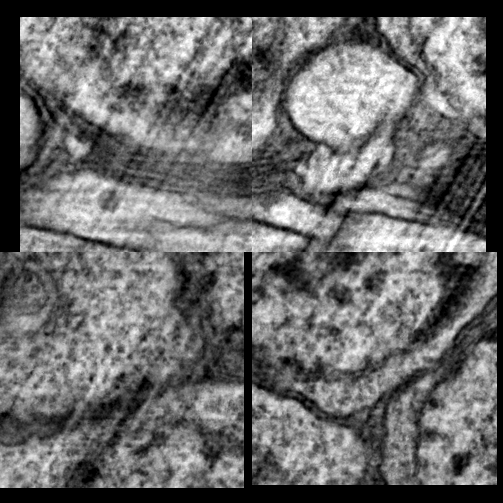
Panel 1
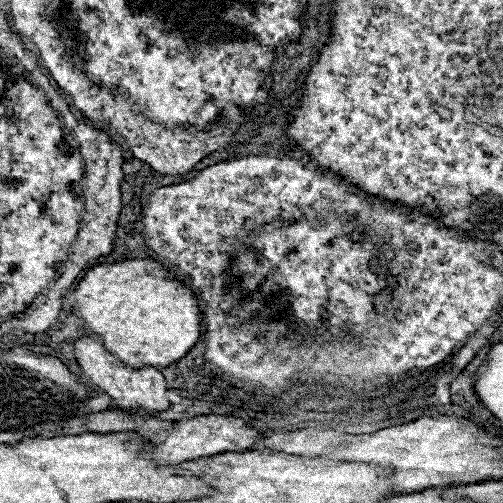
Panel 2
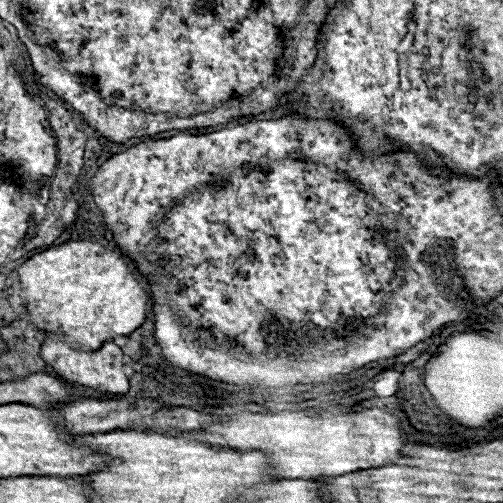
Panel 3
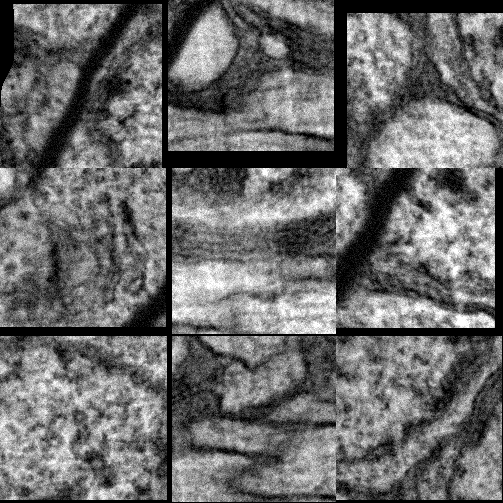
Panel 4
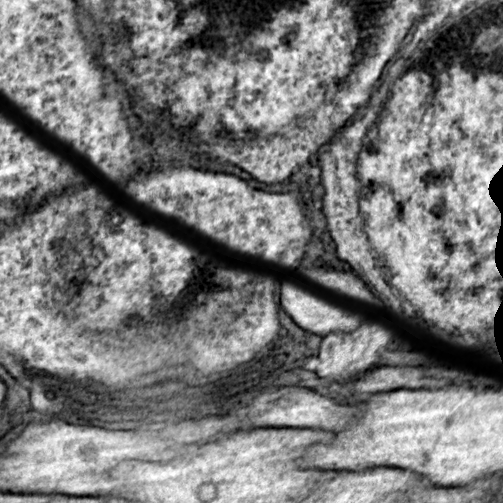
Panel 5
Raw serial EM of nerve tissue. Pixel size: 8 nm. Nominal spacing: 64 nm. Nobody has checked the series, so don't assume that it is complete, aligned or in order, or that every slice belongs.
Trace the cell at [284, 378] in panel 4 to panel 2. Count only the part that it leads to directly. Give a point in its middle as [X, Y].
[142, 387]

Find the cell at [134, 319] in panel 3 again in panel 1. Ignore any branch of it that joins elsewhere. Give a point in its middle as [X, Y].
[343, 97]

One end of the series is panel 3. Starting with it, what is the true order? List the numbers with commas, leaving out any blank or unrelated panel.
3, 4, 1, 5, 2

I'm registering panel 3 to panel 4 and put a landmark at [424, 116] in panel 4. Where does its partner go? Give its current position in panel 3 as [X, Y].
[93, 254]

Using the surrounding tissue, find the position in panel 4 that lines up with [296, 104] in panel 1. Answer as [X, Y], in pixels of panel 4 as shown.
[374, 166]

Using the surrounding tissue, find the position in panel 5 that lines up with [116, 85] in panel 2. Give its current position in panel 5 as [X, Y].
[321, 82]

